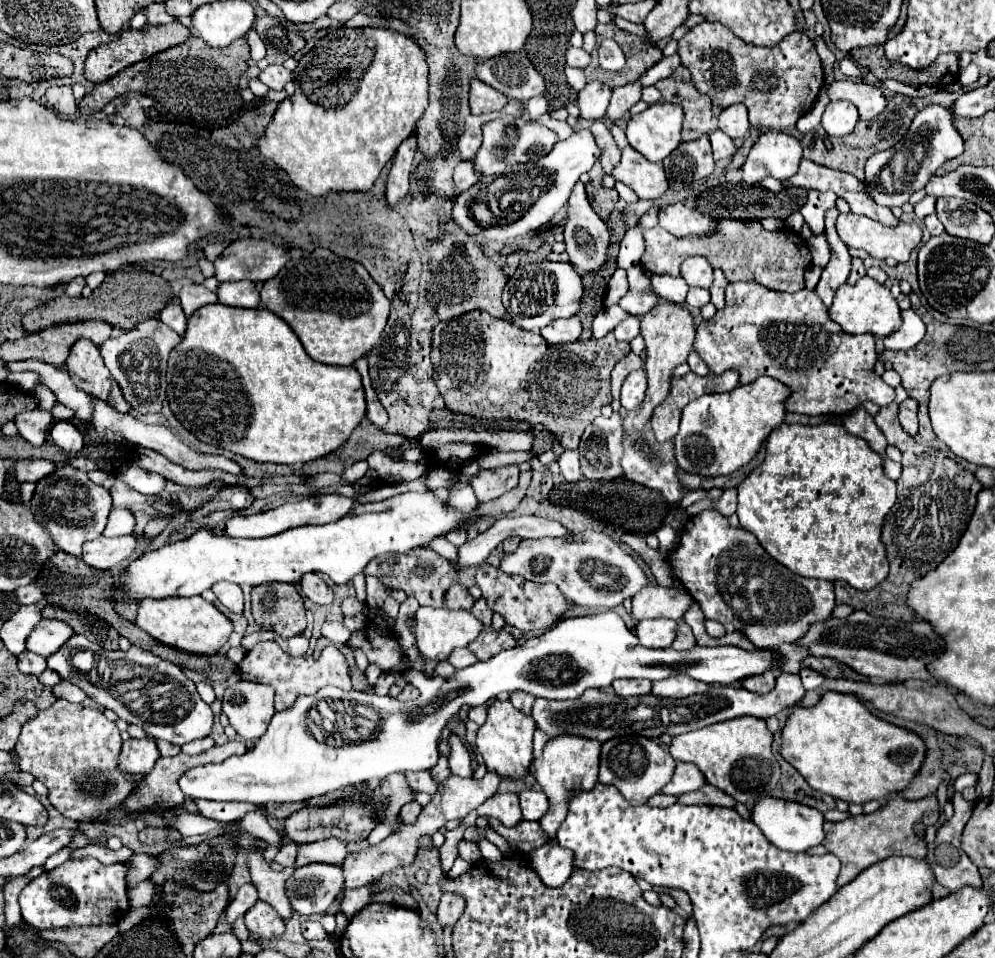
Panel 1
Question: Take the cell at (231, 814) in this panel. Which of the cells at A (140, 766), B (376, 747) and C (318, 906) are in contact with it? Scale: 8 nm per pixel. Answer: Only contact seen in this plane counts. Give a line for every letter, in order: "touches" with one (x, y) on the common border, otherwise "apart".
A: apart
B: touches (226, 800)
C: apart

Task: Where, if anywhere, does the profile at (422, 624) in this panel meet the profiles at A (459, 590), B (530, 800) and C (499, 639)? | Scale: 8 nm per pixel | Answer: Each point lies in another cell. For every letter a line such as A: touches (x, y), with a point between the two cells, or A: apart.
A: touches (457, 608)
B: apart
C: touches (476, 638)

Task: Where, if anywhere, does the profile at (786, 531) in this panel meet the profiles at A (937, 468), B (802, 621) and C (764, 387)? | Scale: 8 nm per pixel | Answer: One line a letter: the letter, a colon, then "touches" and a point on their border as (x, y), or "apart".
A: touches (885, 552)
B: touches (780, 562)
C: touches (770, 432)

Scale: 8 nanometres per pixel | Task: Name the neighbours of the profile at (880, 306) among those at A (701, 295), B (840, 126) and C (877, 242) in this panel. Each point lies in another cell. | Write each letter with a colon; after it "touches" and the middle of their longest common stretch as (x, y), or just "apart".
A: apart
B: apart
C: apart

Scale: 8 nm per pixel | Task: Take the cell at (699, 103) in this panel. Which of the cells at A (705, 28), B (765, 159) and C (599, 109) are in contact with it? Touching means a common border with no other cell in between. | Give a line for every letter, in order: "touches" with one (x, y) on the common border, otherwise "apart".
A: touches (695, 85)
B: apart
C: apart

